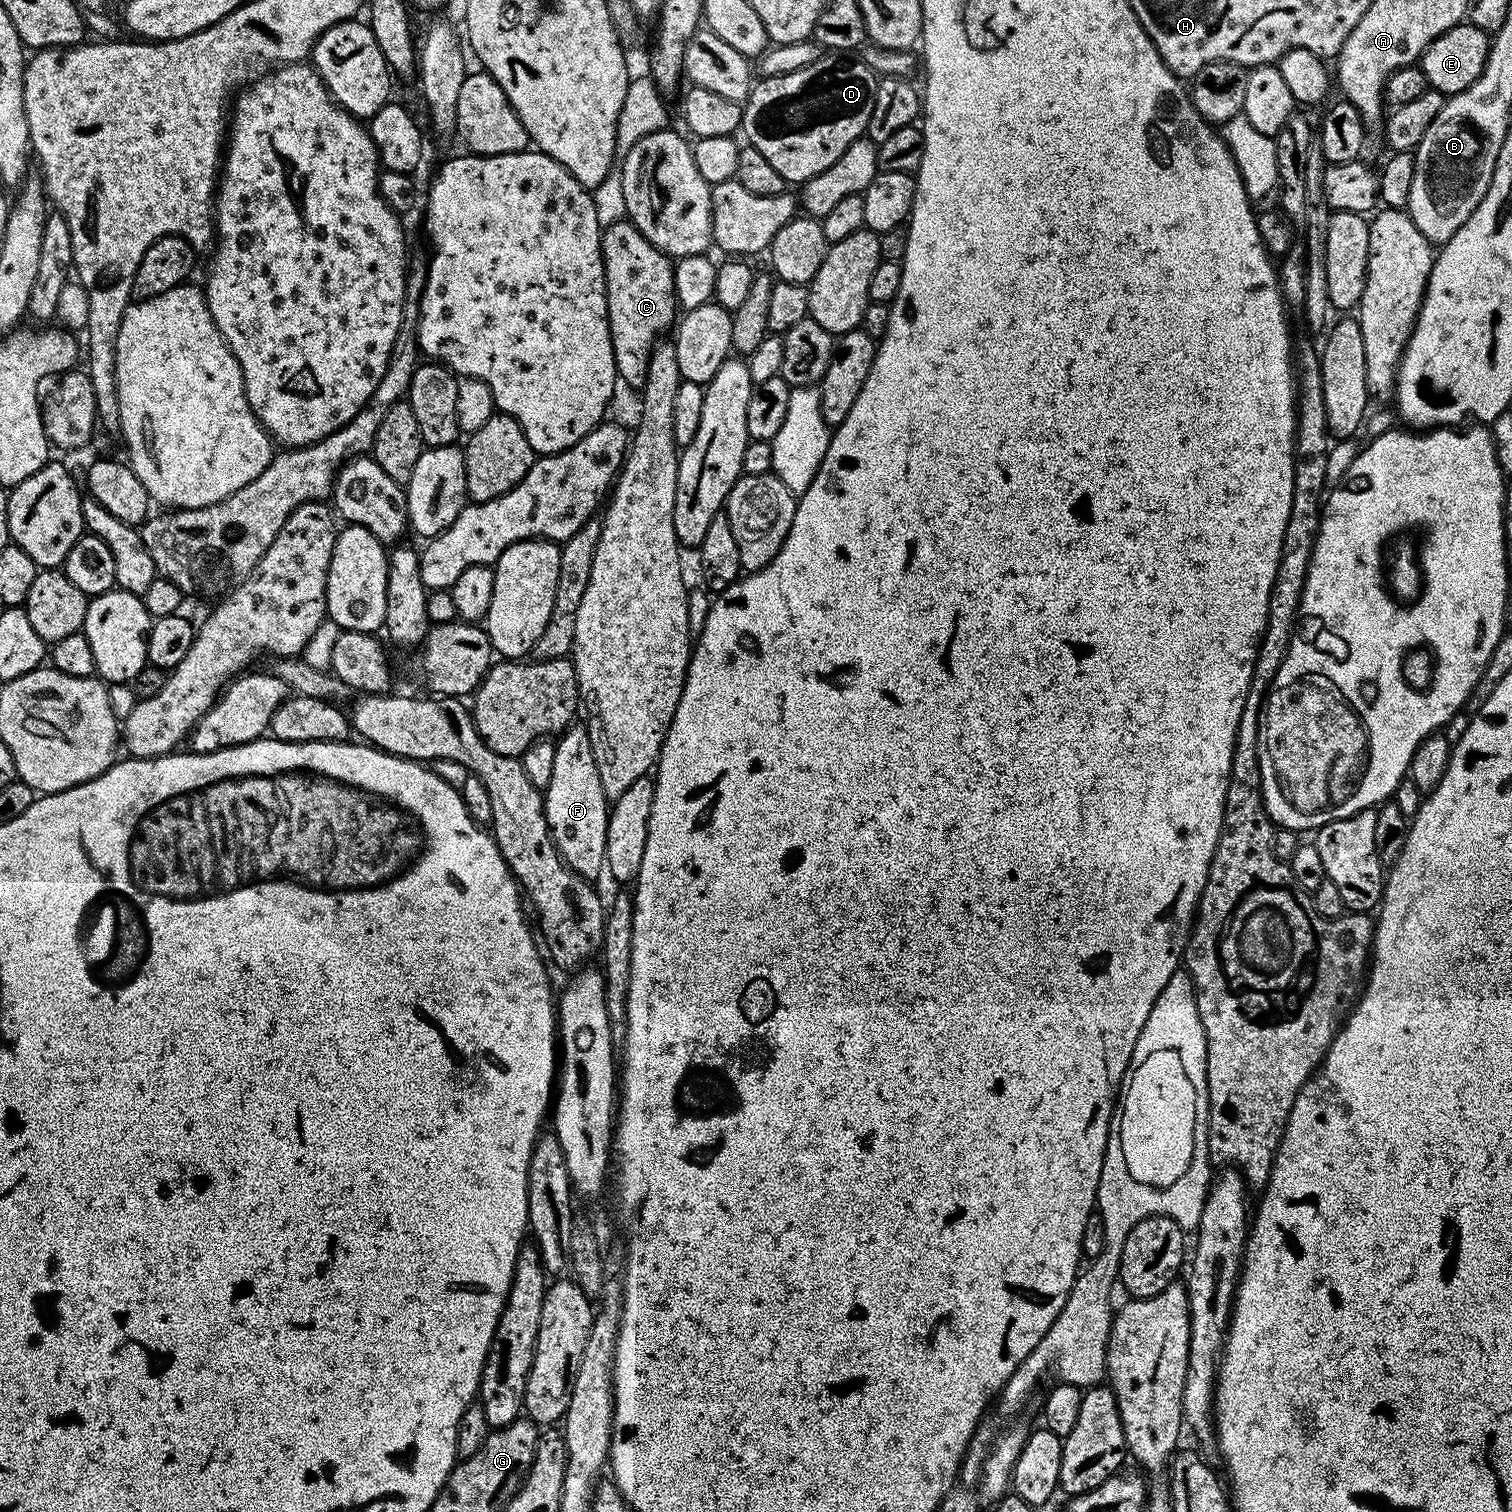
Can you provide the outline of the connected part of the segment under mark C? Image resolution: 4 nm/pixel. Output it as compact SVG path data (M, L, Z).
M627 219L607 225L603 229L600 237L600 249L604 255L606 306L608 307L610 342L614 350L616 374L621 385L629 384L630 387L640 390L643 389L646 382L646 370L652 352L661 343L662 337L660 335L668 327L671 329L678 320L678 305L674 290L674 260L660 248L655 248Z

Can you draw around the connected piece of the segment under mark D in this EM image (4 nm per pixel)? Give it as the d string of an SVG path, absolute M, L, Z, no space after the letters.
M825 54L811 68L757 79L753 83L752 92L742 104L742 136L748 139L745 141L751 147L766 157L766 162L770 162L770 166L774 166L774 170L778 170L778 174L782 174L789 185L802 186L810 178L822 174L826 166L834 166L834 162L846 154L848 147L867 133L870 114L874 110L877 79L877 73L863 59L849 58L844 54Z

